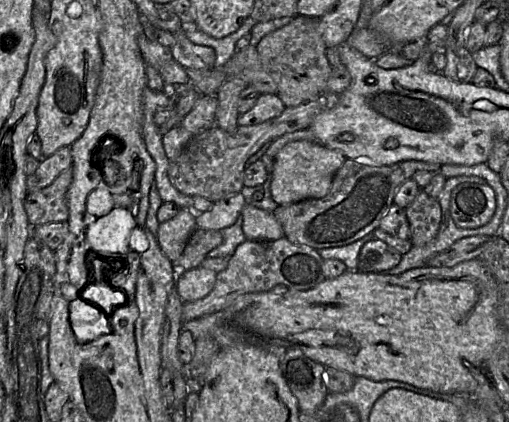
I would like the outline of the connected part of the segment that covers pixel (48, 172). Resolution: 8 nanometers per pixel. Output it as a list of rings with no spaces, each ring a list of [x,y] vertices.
[[[61,147],[52,155],[40,161],[38,168],[27,176],[27,194],[49,186],[56,177],[72,166],[72,154],[70,147]]]

